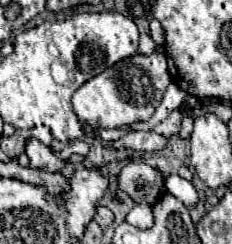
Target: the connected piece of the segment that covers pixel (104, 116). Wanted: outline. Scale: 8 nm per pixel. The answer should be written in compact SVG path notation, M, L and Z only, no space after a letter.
M157 46L153 54L143 56L135 54L125 60L119 60L111 68L103 70L99 76L87 80L71 98L73 110L81 120L87 120L95 128L115 128L125 126L137 120L149 120L155 112L155 106L161 102L171 76L167 70L167 58L163 46Z

